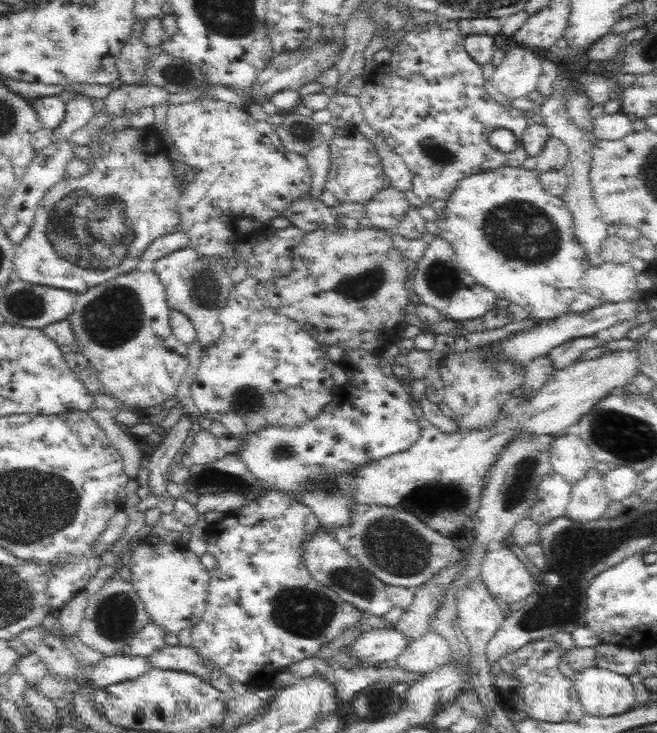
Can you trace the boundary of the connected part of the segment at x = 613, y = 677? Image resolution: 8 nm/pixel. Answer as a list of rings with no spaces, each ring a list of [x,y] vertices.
[[[589,667],[573,679],[580,705],[591,716],[616,716],[634,708],[636,693],[628,678],[604,668]]]

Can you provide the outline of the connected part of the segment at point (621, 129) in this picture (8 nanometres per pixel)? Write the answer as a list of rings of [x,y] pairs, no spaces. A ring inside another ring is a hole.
[[[597,110],[589,131],[595,140],[620,140],[633,132],[632,118],[622,112],[607,114]]]

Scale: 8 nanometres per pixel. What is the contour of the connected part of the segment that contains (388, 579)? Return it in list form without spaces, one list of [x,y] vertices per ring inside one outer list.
[[[378,504],[351,508],[351,517],[337,529],[336,538],[364,568],[388,586],[417,586],[432,579],[442,568],[451,566],[460,550],[453,545],[452,536],[444,536],[420,520],[414,513],[400,507]]]

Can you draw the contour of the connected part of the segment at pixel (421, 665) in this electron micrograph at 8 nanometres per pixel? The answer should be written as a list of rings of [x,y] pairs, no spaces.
[[[429,631],[410,643],[394,662],[409,672],[429,674],[448,664],[450,656],[445,638]]]

